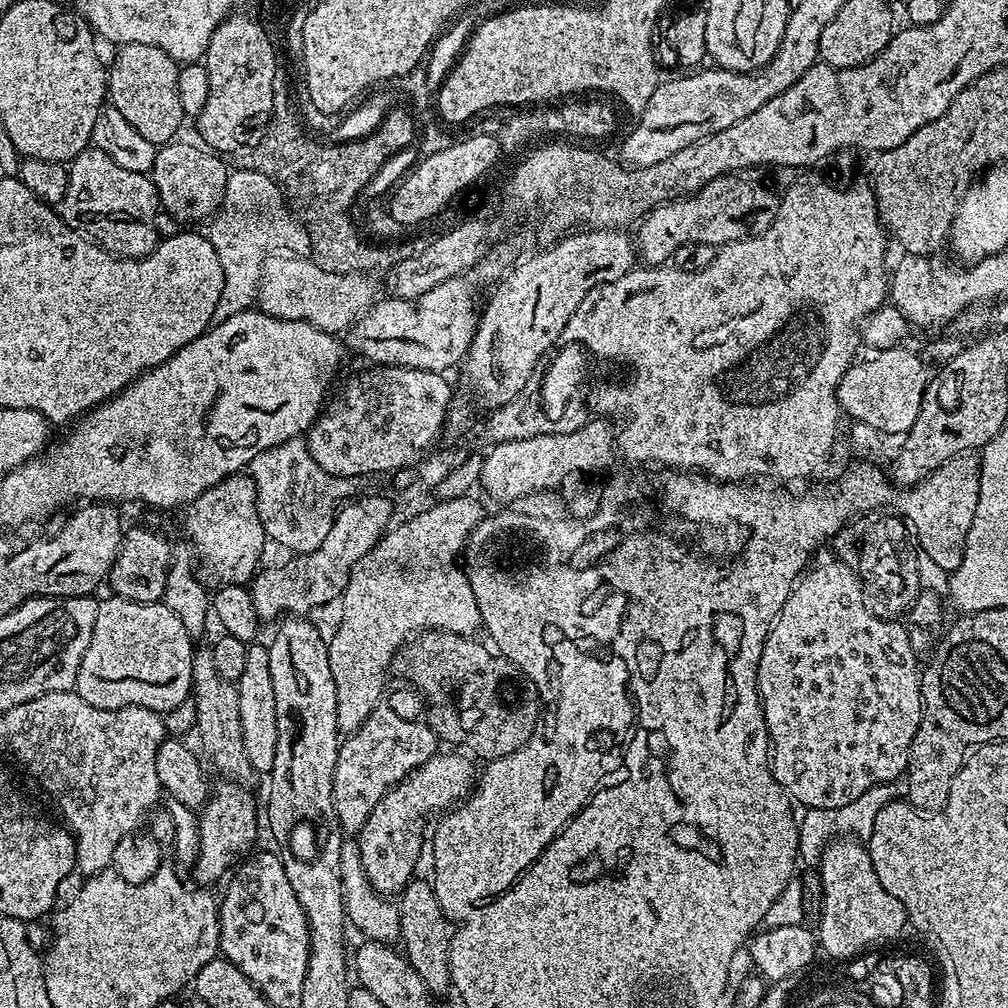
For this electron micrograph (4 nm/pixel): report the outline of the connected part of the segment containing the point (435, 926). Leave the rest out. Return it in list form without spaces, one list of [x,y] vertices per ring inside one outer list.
[[[413,878],[408,881],[404,891],[398,897],[398,905],[401,916],[401,932],[399,943],[404,944],[402,947],[403,955],[407,956],[410,966],[414,966],[414,970],[418,974],[418,978],[422,978],[422,982],[426,982],[429,992],[433,994],[441,994],[440,992],[449,991],[452,988],[452,971],[450,970],[450,942],[452,941],[452,933],[454,931],[452,923],[446,918],[446,914],[442,910],[442,906],[438,906],[438,898],[436,897],[435,887],[431,883],[428,884],[421,878]]]

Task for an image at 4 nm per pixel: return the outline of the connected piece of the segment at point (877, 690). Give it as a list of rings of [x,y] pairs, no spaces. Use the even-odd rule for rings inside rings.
[[[847,562],[820,564],[816,569],[805,571],[792,585],[792,592],[774,617],[772,628],[762,648],[762,658],[758,664],[756,685],[760,691],[760,705],[764,711],[764,726],[770,741],[770,767],[772,776],[784,788],[797,805],[810,808],[845,808],[866,790],[880,784],[891,784],[905,775],[908,767],[908,751],[914,742],[914,734],[920,725],[920,714],[924,711],[924,701],[920,699],[921,665],[916,665],[916,652],[908,632],[895,619],[884,620],[875,616],[868,601],[864,599],[864,586],[860,582],[857,569]]]

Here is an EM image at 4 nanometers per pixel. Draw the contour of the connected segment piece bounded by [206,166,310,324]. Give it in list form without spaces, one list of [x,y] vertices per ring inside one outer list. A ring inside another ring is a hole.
[[[251,166],[240,168],[237,172],[236,169],[229,171],[223,207],[207,221],[206,227],[208,227],[206,229],[208,239],[218,242],[222,274],[224,275],[222,298],[218,298],[218,306],[214,310],[212,324],[226,322],[226,318],[234,318],[234,314],[249,311],[257,303],[260,271],[268,256],[285,252],[307,257],[310,252],[310,238],[300,221],[293,216],[292,209],[288,207],[278,186],[274,186],[274,182],[270,182],[270,178],[266,178],[266,174],[257,172]]]

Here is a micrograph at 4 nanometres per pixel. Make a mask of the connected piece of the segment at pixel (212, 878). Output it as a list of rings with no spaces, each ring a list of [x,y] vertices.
[[[227,780],[219,781],[219,783],[217,787],[216,785],[213,787],[199,815],[199,855],[193,866],[192,875],[199,883],[197,885],[202,888],[213,887],[212,884],[216,883],[237,862],[238,858],[253,846],[258,834],[258,810],[253,796],[239,783]]]

